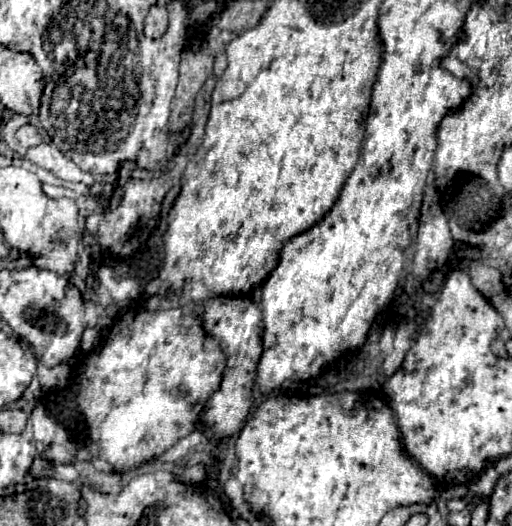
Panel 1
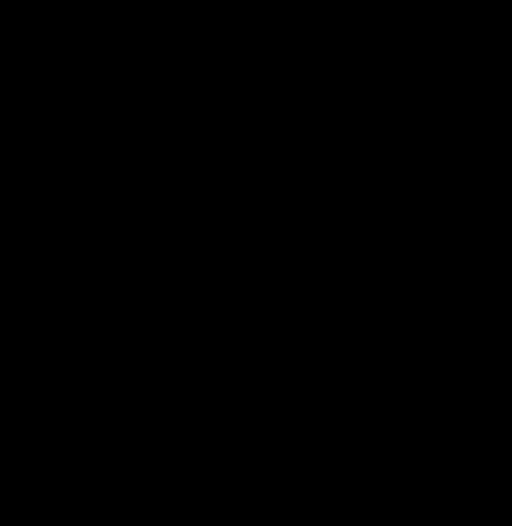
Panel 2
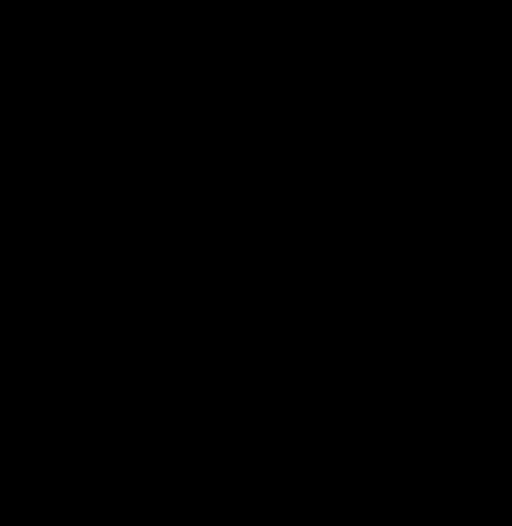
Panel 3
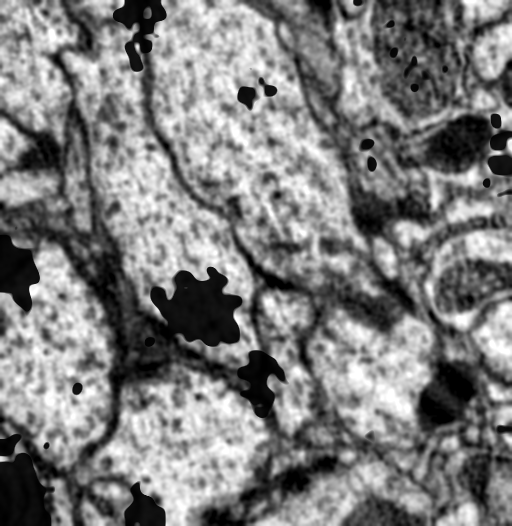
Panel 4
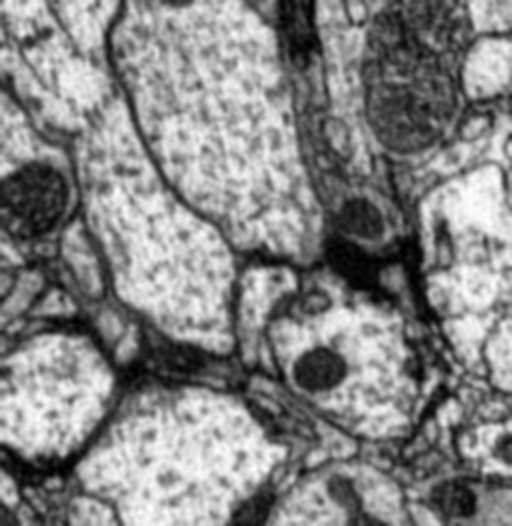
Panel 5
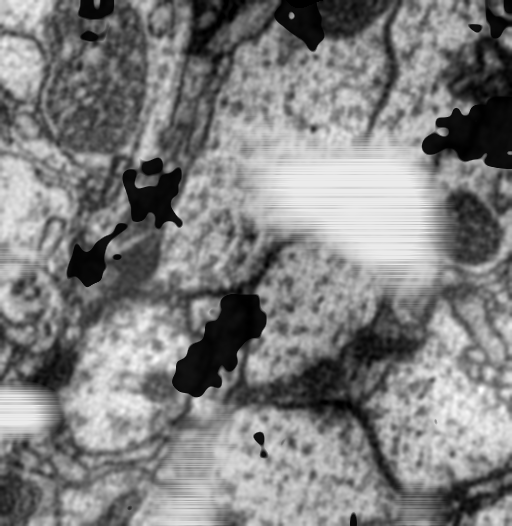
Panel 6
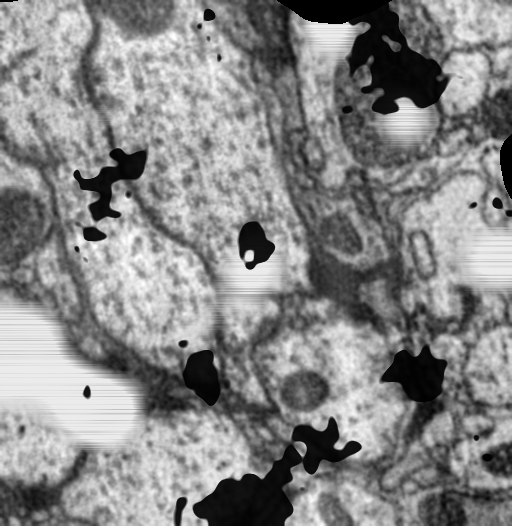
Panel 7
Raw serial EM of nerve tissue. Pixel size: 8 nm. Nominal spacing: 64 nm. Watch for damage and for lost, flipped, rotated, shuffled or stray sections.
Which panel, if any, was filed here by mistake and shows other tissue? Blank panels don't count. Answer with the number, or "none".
none

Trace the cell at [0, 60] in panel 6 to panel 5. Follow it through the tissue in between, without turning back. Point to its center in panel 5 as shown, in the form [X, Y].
[488, 69]

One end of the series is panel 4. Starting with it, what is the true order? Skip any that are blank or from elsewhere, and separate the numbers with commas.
4, 1, 6, 7, 5

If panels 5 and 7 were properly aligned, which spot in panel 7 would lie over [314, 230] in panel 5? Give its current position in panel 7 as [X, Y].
[293, 250]

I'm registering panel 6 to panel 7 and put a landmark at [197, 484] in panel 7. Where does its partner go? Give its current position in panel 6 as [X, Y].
[265, 481]

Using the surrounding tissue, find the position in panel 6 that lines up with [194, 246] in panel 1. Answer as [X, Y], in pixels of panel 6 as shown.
[184, 247]

